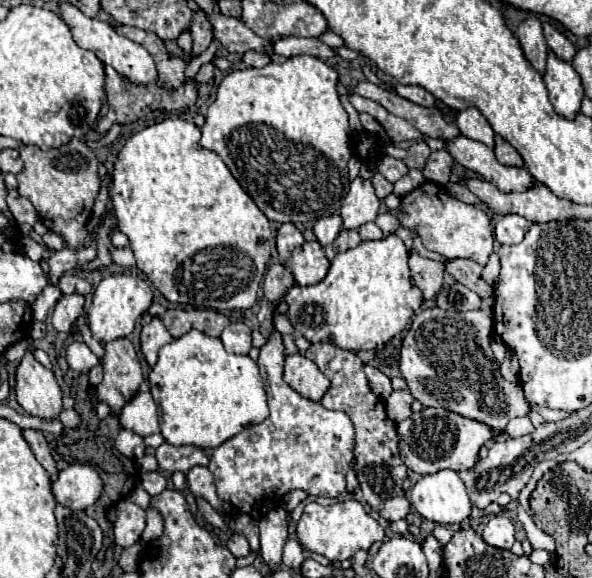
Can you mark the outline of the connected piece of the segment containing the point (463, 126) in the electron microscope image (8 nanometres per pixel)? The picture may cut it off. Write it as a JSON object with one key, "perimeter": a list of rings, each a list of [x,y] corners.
{"perimeter":[[[469,107],[465,111],[459,111],[455,123],[457,123],[461,135],[465,135],[473,141],[481,141],[487,147],[493,147],[493,135],[495,133],[493,133],[491,125],[487,123],[487,119],[483,117],[483,113],[477,107]]]}

